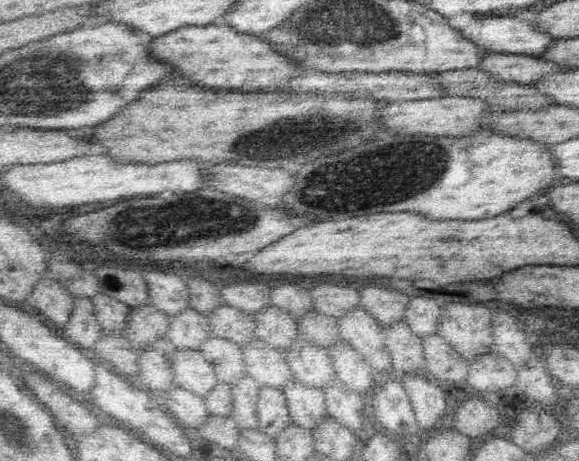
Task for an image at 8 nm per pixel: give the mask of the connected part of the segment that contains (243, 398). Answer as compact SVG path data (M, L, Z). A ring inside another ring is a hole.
M249 375L241 377L235 385L231 385L231 399L233 399L231 417L235 419L237 427L253 429L257 425L257 419L255 419L257 393L259 393L259 387Z

